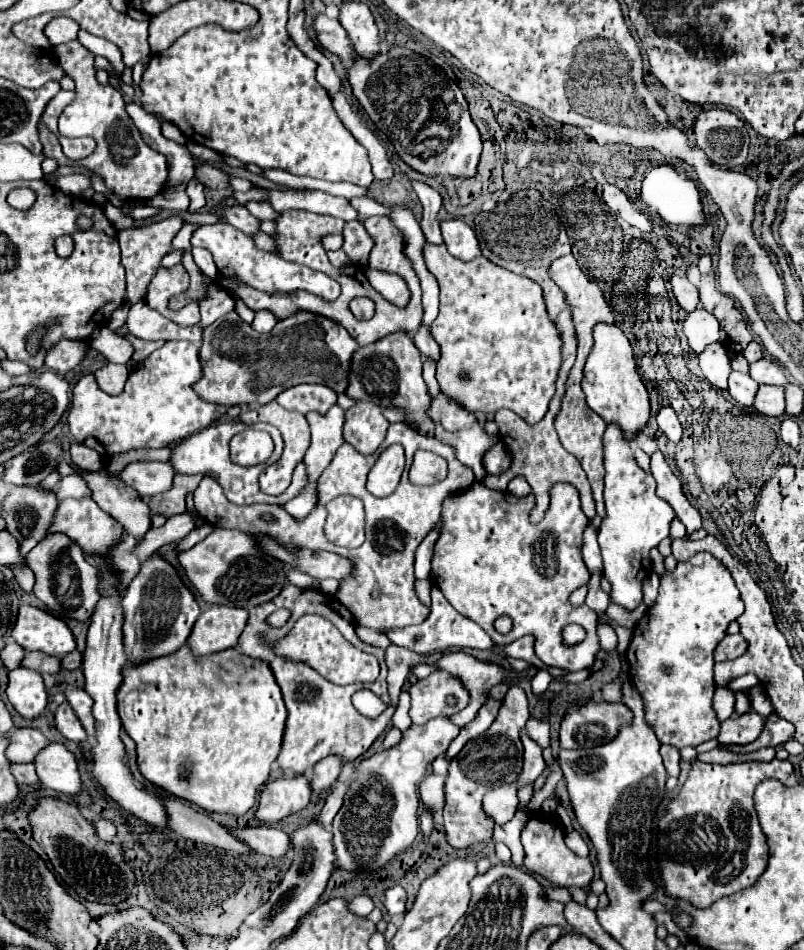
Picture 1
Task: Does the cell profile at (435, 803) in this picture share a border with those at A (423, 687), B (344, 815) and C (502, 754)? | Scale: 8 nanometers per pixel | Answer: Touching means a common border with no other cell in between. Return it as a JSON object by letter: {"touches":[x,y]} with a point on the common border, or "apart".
{"A":"apart","B":{"touches":[418,792]},"C":{"touches":[444,799]}}

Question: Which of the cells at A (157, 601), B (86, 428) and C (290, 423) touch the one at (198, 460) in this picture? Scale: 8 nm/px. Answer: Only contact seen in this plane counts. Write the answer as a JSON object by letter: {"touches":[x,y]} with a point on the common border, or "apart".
{"A":"apart","B":{"touches":[190,435]},"C":{"touches":[271,426]}}

